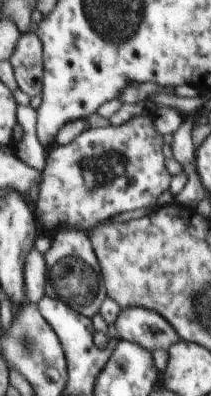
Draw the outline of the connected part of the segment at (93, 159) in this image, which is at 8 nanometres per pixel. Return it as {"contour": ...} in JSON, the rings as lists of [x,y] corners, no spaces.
{"contour":[[[143,112],[142,116],[109,128],[87,128],[73,141],[62,146],[54,144],[47,150],[46,166],[42,171],[39,196],[36,201],[37,219],[51,231],[63,227],[88,233],[95,226],[109,222],[115,215],[133,209],[157,209],[159,201],[171,193],[171,179],[175,173],[167,169],[167,137],[155,129],[155,112]]]}

